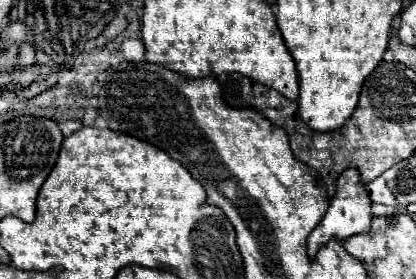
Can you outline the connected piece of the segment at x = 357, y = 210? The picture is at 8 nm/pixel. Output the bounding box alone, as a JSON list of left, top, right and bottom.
[307,168,371,258]

